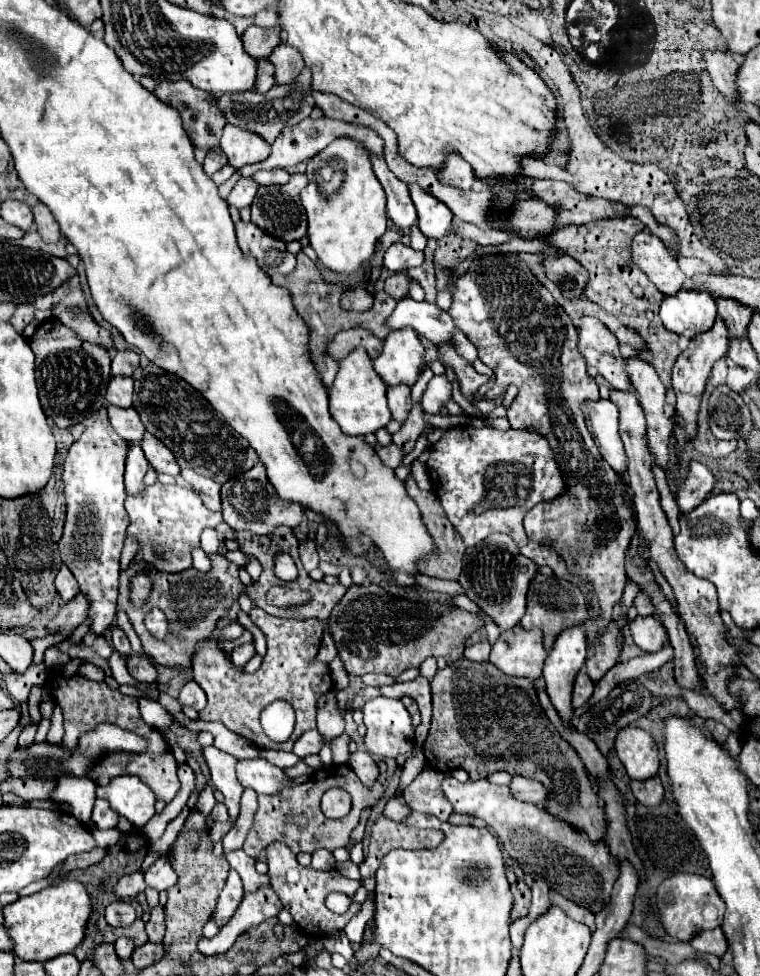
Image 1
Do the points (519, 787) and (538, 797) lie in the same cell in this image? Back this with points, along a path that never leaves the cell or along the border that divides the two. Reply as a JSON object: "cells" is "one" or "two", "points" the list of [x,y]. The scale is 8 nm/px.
{"cells":"one","points":[[527,791]]}

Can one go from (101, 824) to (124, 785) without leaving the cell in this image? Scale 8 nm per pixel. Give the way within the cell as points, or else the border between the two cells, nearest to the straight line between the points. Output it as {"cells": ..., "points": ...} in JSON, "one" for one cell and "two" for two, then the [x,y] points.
{"cells":"two","points":[[97,799],[107,800],[110,803],[112,810],[116,811],[119,814],[119,817]]}

